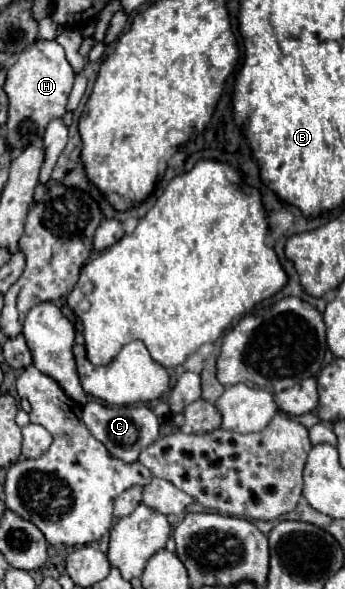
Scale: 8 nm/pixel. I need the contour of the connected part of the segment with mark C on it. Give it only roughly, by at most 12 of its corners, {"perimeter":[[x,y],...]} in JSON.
{"perimeter":[[83,406],[91,434],[123,462],[159,436],[149,406]]}

